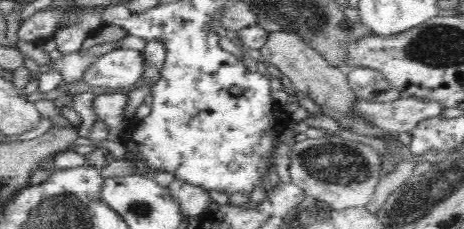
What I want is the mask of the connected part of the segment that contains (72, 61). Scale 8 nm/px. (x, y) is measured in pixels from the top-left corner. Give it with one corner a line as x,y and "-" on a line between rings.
123,38
104,41
87,49
79,49
67,54
56,62
50,62
46,68
57,68
63,72
64,82
73,83
81,81
84,69
93,63
97,57
101,57
115,49
119,49

